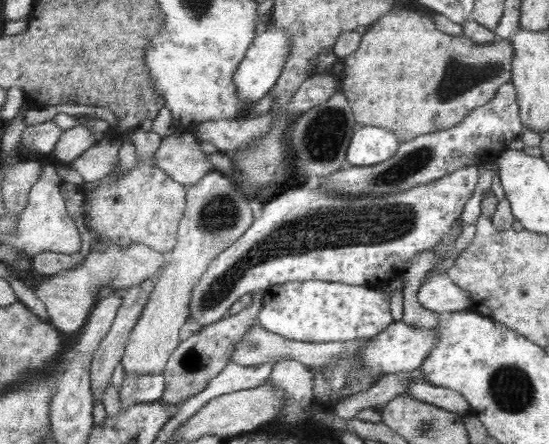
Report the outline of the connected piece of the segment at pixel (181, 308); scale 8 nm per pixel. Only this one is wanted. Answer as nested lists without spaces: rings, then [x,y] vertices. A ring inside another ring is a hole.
[[[218,171],[209,172],[198,183],[188,186],[187,204],[179,223],[176,245],[167,255],[168,264],[160,271],[140,320],[130,331],[121,359],[126,376],[163,373],[170,355],[179,346],[178,332],[189,317],[194,285],[210,262],[232,246],[253,224],[254,216],[249,206],[251,198],[245,193],[242,197],[238,190],[230,178]]]

